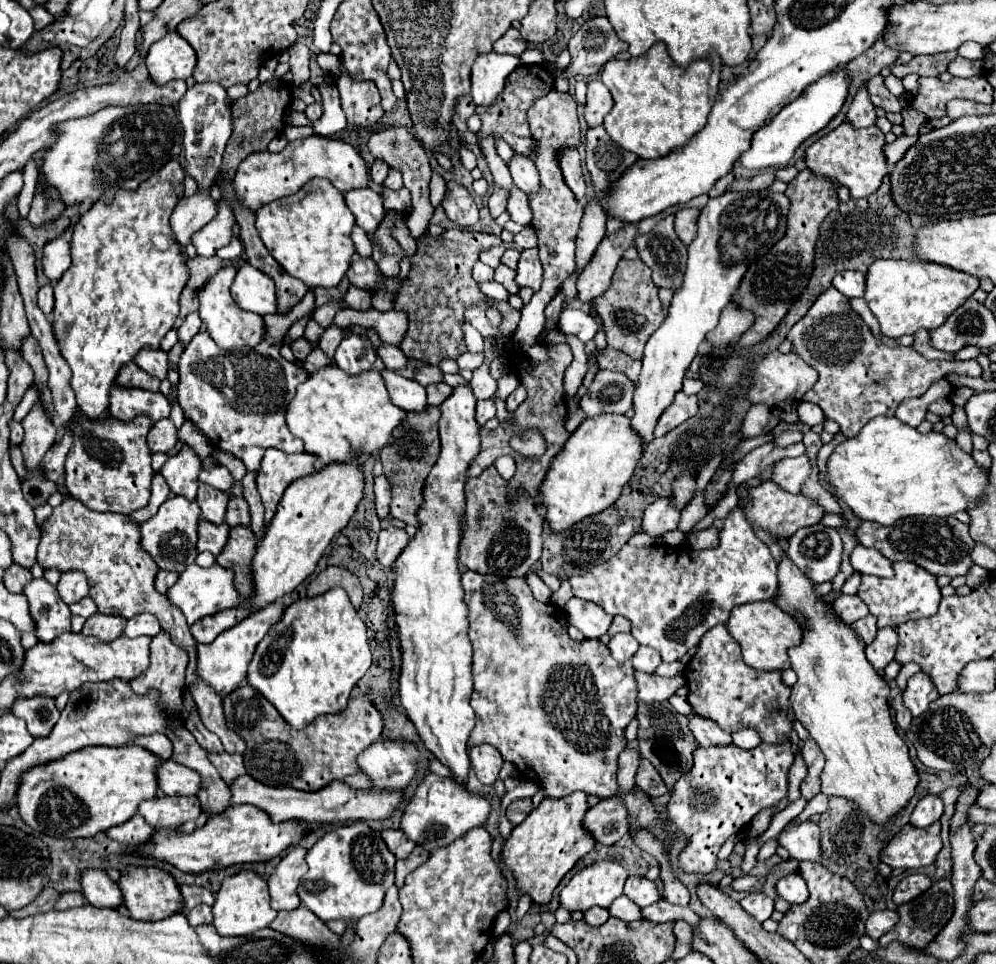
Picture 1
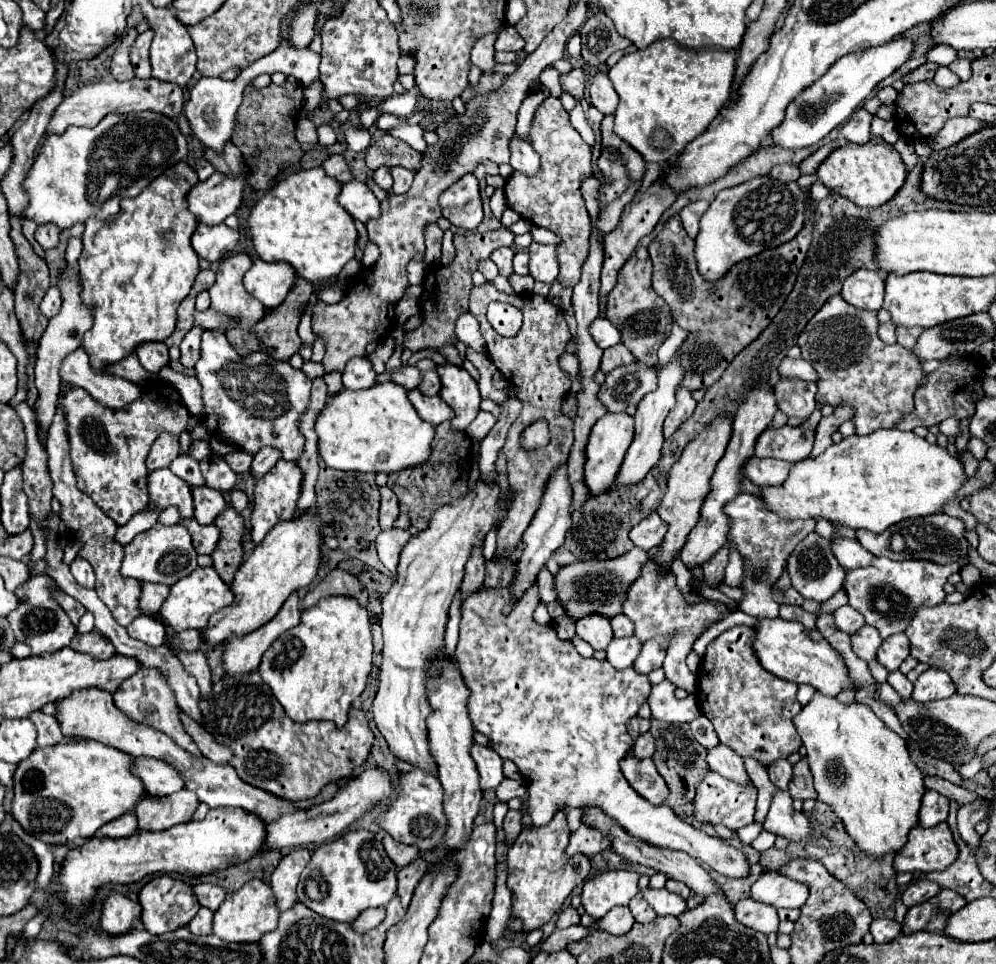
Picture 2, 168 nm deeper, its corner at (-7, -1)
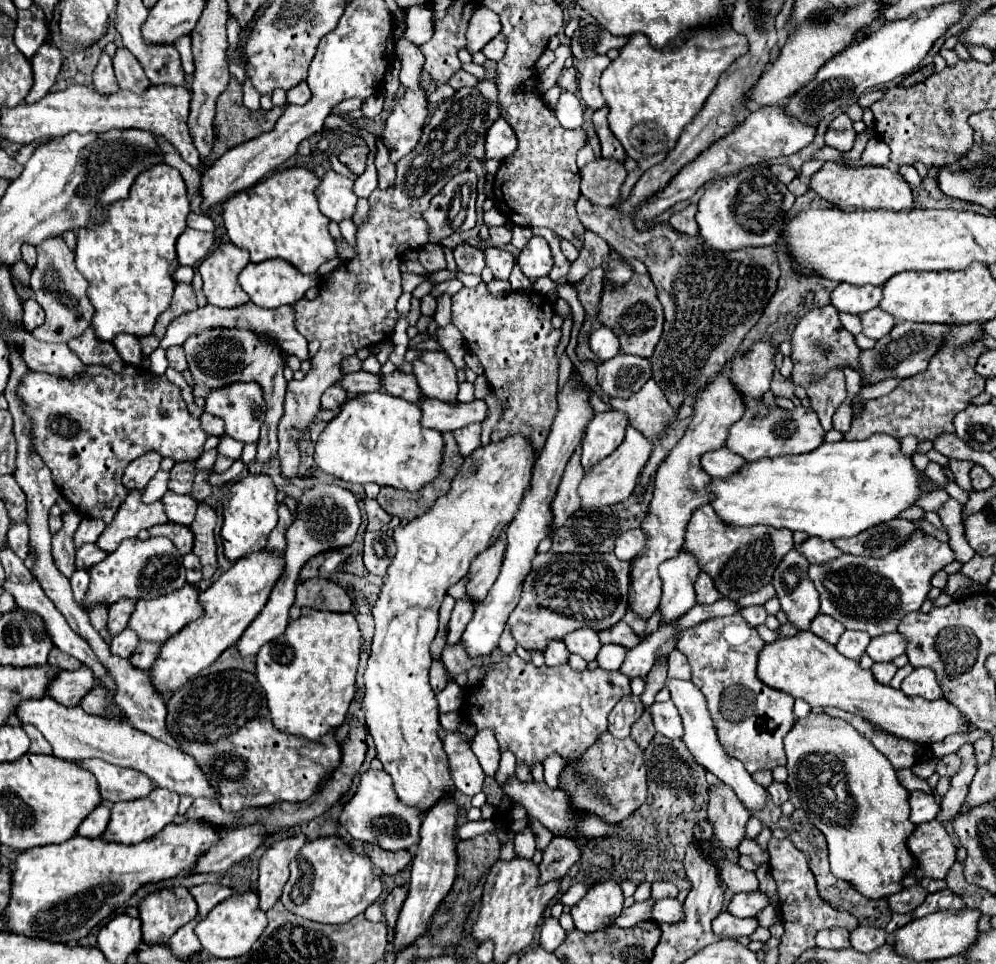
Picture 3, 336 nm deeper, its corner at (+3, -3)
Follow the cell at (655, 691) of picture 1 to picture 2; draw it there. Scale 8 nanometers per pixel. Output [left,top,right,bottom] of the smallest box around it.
[648,680,702,724]

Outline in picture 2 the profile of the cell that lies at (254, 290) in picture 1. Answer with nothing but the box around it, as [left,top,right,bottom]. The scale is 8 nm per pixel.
[244,260,298,308]

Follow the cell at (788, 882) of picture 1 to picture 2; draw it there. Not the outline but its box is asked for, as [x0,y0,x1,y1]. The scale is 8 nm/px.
[750,872,808,908]

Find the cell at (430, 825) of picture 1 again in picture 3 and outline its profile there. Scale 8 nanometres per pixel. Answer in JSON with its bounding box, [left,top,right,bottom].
[340,770,422,850]

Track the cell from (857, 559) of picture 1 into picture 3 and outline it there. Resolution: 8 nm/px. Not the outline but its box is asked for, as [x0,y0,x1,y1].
[798,538,842,564]

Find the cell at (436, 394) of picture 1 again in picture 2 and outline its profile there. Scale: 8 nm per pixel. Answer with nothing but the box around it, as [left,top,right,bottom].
[418,370,440,396]

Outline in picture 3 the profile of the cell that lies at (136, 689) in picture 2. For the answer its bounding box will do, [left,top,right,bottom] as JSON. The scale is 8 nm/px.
[80,686,106,714]

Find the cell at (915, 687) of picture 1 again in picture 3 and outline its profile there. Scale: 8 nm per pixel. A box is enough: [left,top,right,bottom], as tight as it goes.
[902,668,942,700]

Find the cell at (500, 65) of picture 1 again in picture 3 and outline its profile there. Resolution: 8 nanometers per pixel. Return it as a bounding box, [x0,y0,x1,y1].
[466,6,500,54]

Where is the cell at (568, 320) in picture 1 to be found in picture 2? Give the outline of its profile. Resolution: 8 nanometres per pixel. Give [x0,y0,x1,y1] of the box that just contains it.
[590,318,622,350]

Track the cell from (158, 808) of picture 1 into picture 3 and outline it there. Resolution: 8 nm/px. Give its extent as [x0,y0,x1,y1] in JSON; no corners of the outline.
[102,788,180,844]

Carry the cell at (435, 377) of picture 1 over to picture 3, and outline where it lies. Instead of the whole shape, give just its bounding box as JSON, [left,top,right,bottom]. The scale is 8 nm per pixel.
[340,372,382,394]

